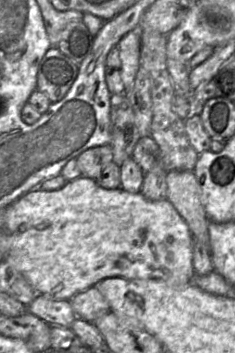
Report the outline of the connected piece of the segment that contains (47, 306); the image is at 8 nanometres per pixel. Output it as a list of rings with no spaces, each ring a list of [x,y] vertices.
[[[38,294],[27,306],[27,311],[50,326],[63,328],[70,328],[77,318],[71,302],[67,300],[53,300],[44,294]]]

